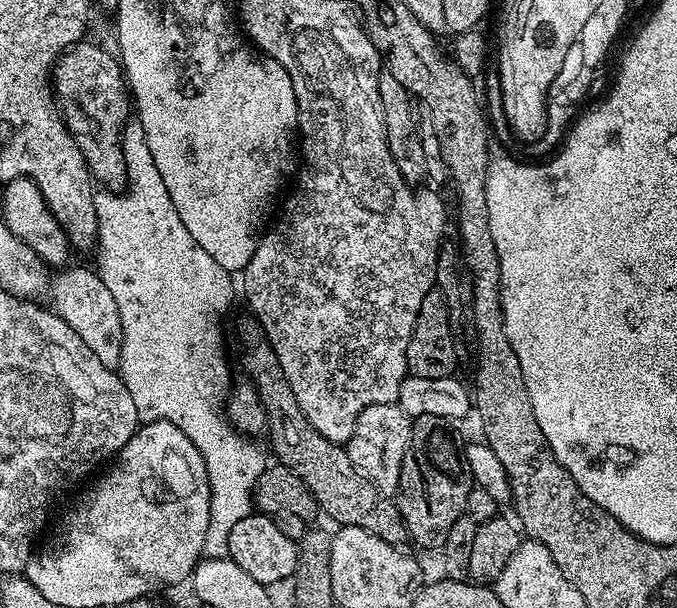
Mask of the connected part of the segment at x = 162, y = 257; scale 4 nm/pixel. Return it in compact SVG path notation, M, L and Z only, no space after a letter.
M129 122L124 125L124 134L120 138L120 145L124 151L124 164L128 168L126 177L126 187L123 190L100 190L94 195L94 210L96 211L96 242L98 247L95 249L96 264L95 271L102 278L106 290L110 290L114 298L114 306L118 306L118 318L120 319L120 330L122 338L120 342L120 366L119 373L126 390L130 390L130 398L134 398L134 406L140 411L141 417L145 421L149 420L169 420L202 454L202 462L206 468L209 486L209 518L208 518L208 537L206 544L209 549L227 549L228 535L230 530L240 521L254 512L254 493L256 484L260 481L260 475L266 471L264 456L260 453L260 448L256 444L251 444L247 435L241 434L233 425L227 424L220 417L218 409L212 405L212 395L220 392L228 384L228 360L224 357L224 332L220 329L220 311L227 308L232 300L232 280L233 277L194 238L190 238L190 230L182 226L182 218L178 218L178 210L174 210L174 202L170 202L170 190L166 190L166 182L162 182L162 174L158 174L158 166L154 166L154 158L150 155L150 146L146 146L146 134L138 122Z

